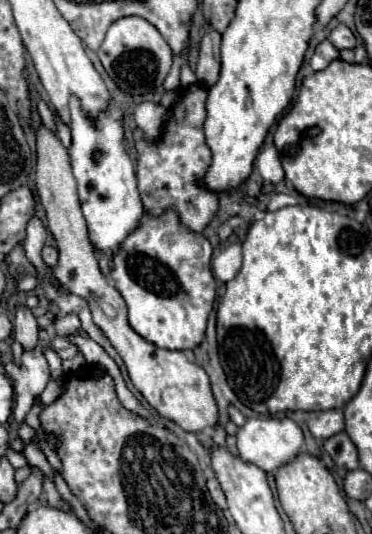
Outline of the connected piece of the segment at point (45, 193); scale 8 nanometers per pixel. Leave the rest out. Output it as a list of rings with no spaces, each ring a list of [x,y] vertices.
[[[40,126],[36,130],[36,190],[60,252],[58,264],[50,268],[50,276],[56,278],[62,288],[82,296],[88,302],[96,326],[106,334],[116,352],[122,356],[134,388],[160,416],[176,422],[186,432],[202,432],[206,428],[214,428],[218,424],[218,406],[204,368],[190,362],[184,352],[172,352],[154,346],[152,342],[138,336],[128,324],[126,302],[120,292],[102,276],[96,252],[88,240],[86,220],[82,218],[82,210],[78,206],[78,192],[70,170],[68,152],[56,132],[48,130],[46,126]]]

